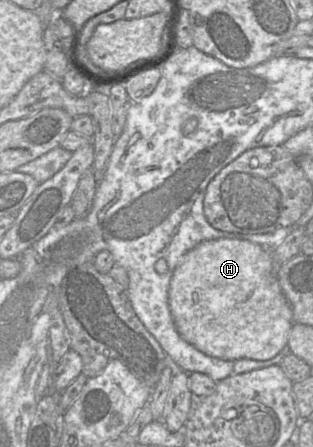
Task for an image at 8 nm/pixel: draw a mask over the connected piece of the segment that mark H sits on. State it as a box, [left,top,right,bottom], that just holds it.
[169,240,294,362]

